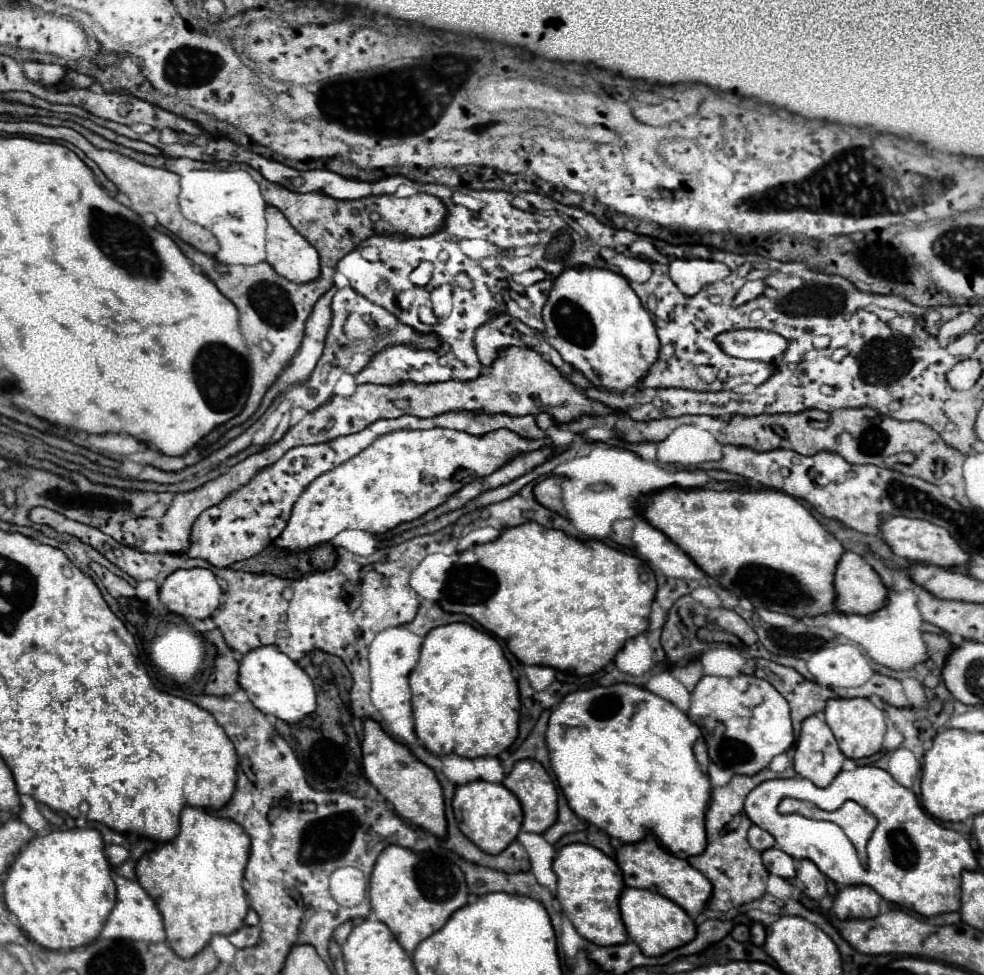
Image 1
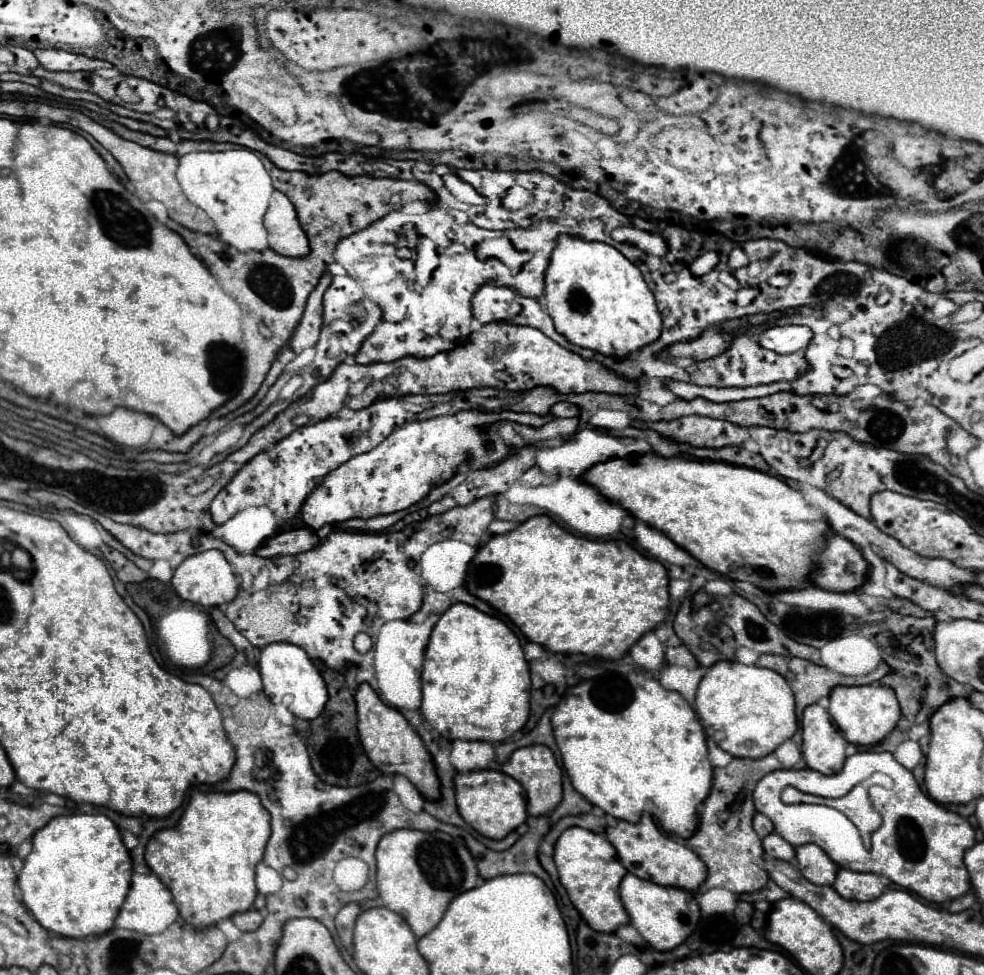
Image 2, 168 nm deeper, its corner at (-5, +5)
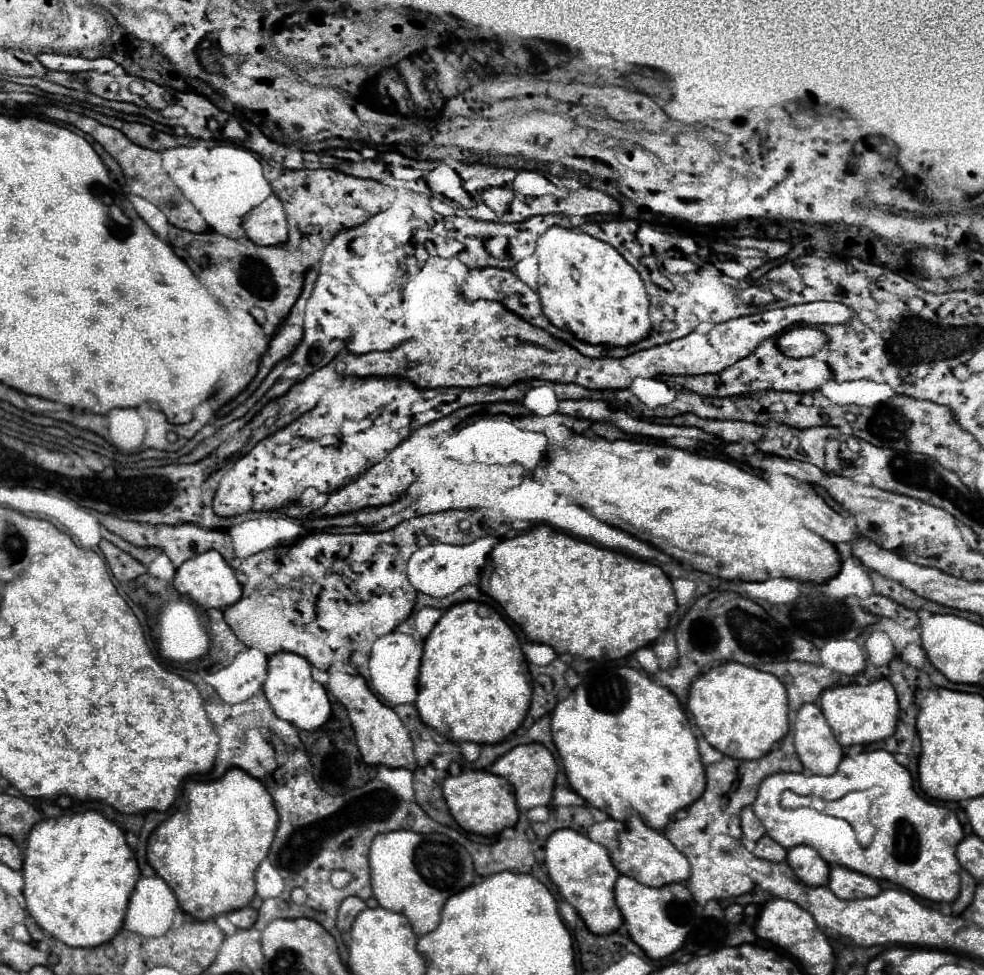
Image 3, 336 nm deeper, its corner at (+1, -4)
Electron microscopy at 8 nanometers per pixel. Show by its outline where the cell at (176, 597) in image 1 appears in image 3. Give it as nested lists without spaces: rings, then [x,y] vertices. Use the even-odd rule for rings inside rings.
[[[213,549],[205,551],[201,555],[195,555],[193,559],[187,559],[177,569],[173,585],[181,595],[189,595],[197,605],[201,605],[205,609],[211,609],[211,607],[225,609],[241,597],[241,585],[235,577],[235,571],[227,565],[227,561],[221,557],[221,553],[217,553]]]

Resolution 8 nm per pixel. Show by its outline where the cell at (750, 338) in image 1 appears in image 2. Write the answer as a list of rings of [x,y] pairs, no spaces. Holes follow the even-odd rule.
[[[771,326],[757,336],[761,348],[773,350],[777,354],[801,352],[811,340],[811,330],[807,326]]]

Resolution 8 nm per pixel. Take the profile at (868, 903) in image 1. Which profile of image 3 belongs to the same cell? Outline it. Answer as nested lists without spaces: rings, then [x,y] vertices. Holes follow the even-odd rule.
[[[831,867],[831,877],[829,877],[829,889],[833,889],[833,893],[837,897],[875,897],[881,887],[879,881],[873,877],[867,877],[863,873],[857,873],[853,869],[847,867]]]

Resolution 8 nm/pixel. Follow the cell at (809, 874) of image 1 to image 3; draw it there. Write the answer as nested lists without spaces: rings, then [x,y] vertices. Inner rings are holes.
[[[809,845],[791,847],[787,853],[787,863],[795,871],[797,879],[805,881],[805,885],[827,885],[829,881],[829,863],[823,861]]]

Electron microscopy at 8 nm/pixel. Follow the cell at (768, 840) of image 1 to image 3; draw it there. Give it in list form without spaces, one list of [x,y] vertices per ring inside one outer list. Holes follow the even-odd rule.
[[[745,807],[741,811],[741,829],[743,829],[743,837],[751,839],[751,841],[759,841],[765,835],[765,827],[755,817],[755,813],[751,811],[751,807]]]

